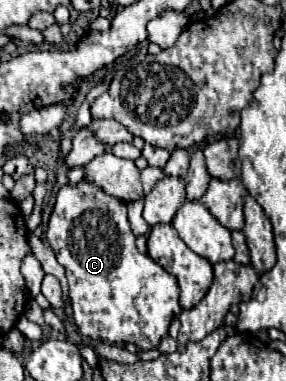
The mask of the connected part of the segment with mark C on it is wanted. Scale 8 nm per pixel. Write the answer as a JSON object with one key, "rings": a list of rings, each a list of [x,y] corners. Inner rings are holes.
{"rings":[[[85,178],[79,184],[65,184],[57,192],[47,240],[65,268],[73,316],[83,336],[111,344],[131,342],[141,350],[157,348],[171,318],[181,314],[179,286],[175,276],[137,250],[123,200],[105,196]]]}

